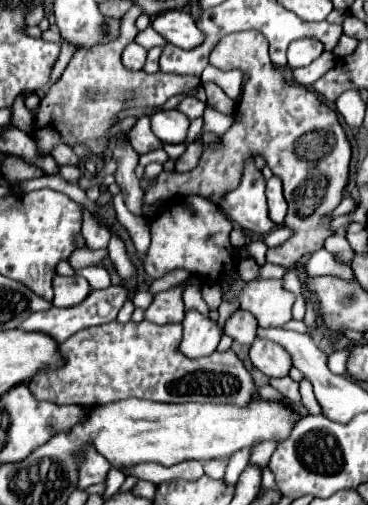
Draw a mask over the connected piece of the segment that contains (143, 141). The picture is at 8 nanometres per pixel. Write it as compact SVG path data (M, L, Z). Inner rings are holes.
M143 116L135 122L135 126L129 132L129 140L133 140L133 148L139 154L163 148L163 142L151 132L151 118L149 116Z

